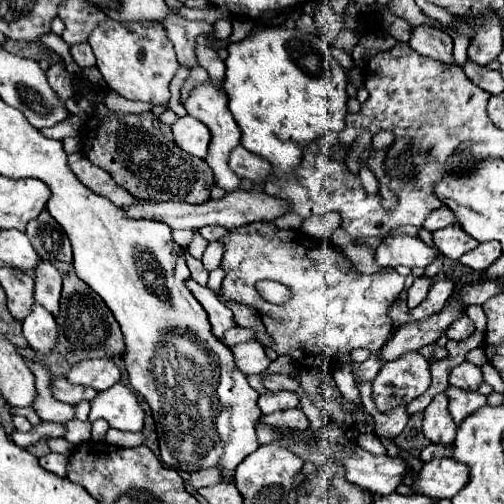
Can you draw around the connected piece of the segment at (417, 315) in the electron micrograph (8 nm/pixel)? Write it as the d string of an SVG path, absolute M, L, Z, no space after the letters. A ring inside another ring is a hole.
M441 278L437 282L433 282L431 288L429 288L427 298L411 312L413 318L423 320L423 318L429 318L429 316L437 314L445 306L445 302L451 294L453 294L453 282L449 278Z

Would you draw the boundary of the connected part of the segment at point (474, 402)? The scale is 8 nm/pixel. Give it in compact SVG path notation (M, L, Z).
M449 386L445 392L449 398L449 412L457 426L463 422L463 418L467 418L467 414L473 414L479 410L479 406L485 406L485 396L479 392L465 392L453 386Z

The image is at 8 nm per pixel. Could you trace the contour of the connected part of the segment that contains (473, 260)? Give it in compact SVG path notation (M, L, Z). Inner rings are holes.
M493 240L493 242L483 242L483 244L479 244L475 250L463 254L459 262L465 264L465 266L469 266L469 268L473 268L473 270L477 270L477 272L483 272L483 270L487 270L499 256L501 256L501 244Z

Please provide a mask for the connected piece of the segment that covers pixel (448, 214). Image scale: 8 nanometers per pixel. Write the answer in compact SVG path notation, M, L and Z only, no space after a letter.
M441 206L441 208L433 210L433 212L427 216L427 220L423 222L423 228L427 228L429 232L433 232L433 230L439 230L439 228L449 226L449 224L455 224L455 222L457 222L457 220L455 220L453 212L451 212L449 208Z

